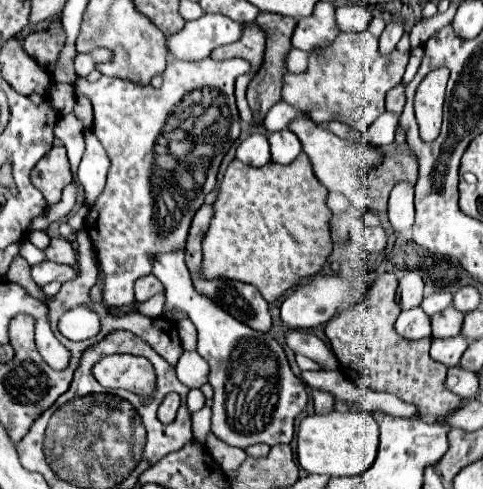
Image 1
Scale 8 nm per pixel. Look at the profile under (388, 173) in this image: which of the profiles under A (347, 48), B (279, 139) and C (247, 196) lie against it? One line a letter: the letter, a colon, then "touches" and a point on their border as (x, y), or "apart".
A: touches (311, 119)
B: touches (296, 137)
C: touches (314, 172)

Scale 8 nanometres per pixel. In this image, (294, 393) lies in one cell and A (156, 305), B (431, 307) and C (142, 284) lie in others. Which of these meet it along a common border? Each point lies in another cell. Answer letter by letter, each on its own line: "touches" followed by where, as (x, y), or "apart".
A: touches (165, 300)
B: apart
C: touches (159, 280)

